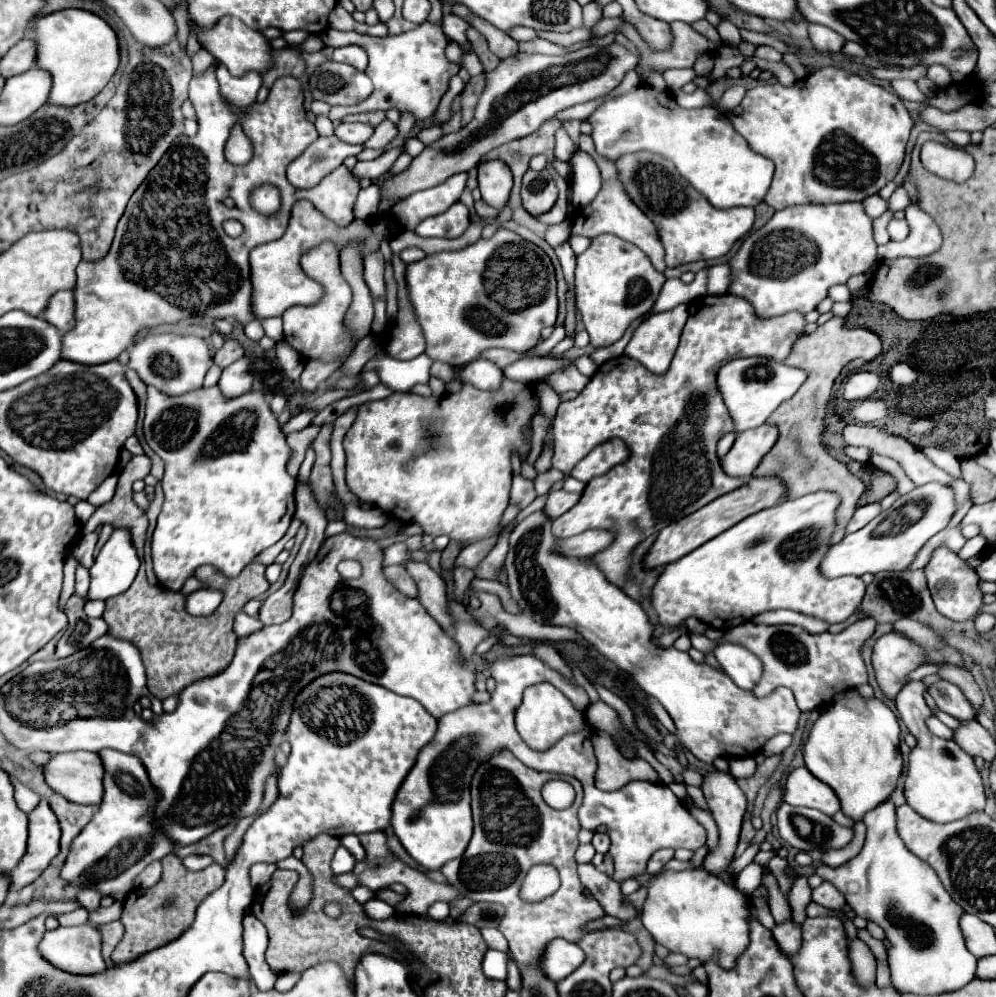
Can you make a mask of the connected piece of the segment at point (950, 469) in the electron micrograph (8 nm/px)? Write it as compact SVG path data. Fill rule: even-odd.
M926 447L924 453L926 453L926 457L928 457L932 463L936 463L936 465L938 465L940 469L944 469L948 475L952 475L954 479L960 479L960 463L958 463L958 459L956 459L950 451L938 449L938 447Z

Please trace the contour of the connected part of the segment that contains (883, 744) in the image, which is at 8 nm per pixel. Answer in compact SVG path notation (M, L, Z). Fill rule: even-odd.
M856 689L836 693L832 707L820 713L804 743L806 769L830 785L842 805L844 815L860 821L866 811L890 797L902 771L898 751L900 727L892 709L880 699L862 697Z

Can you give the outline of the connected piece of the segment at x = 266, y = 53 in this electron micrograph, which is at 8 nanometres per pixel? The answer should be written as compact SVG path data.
M222 17L216 25L212 27L198 27L196 23L192 23L194 35L198 39L198 43L208 49L208 53L212 53L220 63L224 63L228 67L228 71L232 71L232 75L244 75L244 71L266 71L270 67L270 43L264 35L260 35L256 29L250 29L248 25L244 25L240 19L234 17Z

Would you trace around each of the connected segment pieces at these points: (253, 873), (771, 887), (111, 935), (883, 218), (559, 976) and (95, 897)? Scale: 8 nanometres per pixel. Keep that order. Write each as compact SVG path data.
M256 863L256 865L252 865L250 867L250 881L252 881L252 885L266 883L272 877L274 871L276 871L276 865L268 865L268 863Z
M772 873L764 875L762 883L768 887L768 899L769 908L771 914L776 923L783 923L784 921L791 919L791 908L788 903L787 897L784 897L780 891L778 891L778 885L776 885L776 879Z
M114 921L114 923L108 923L108 925L100 925L100 933L102 933L102 957L104 957L107 967L110 968L114 965L112 959L110 959L110 953L114 951L118 941L122 939L124 925L120 921Z
M886 211L873 221L873 237L877 245L884 245L890 241L887 226L893 216L892 211Z
M552 939L552 943L548 943L546 947L542 967L550 979L562 981L570 973L574 973L584 963L584 959L586 955L576 943L570 943L566 939Z
M80 889L78 891L78 901L80 901L80 905L84 907L84 909L88 909L88 911L96 911L98 907L100 907L100 893L98 891L92 891L92 889Z

